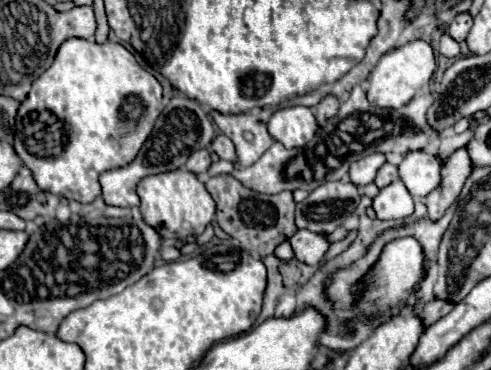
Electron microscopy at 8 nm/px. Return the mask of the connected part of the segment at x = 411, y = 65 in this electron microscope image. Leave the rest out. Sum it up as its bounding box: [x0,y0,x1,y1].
[368,40,436,108]

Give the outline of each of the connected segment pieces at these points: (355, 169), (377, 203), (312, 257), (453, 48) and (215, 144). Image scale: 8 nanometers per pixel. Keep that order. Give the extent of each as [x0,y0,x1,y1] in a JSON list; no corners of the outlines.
[[348,154,386,188],[372,178,414,220],[290,230,330,264],[440,32,460,58],[210,134,236,164]]

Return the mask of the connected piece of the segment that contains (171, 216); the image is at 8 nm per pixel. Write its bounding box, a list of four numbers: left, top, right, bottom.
[136,168,216,238]

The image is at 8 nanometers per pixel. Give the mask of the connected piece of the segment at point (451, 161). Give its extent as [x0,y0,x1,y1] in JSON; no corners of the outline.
[426,148,474,220]

